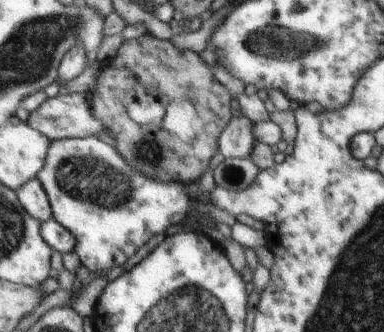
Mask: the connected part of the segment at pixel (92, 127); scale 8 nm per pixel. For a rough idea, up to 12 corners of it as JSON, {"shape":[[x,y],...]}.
{"shape":[[79,93],[49,97],[28,123],[51,142],[99,134]]}

